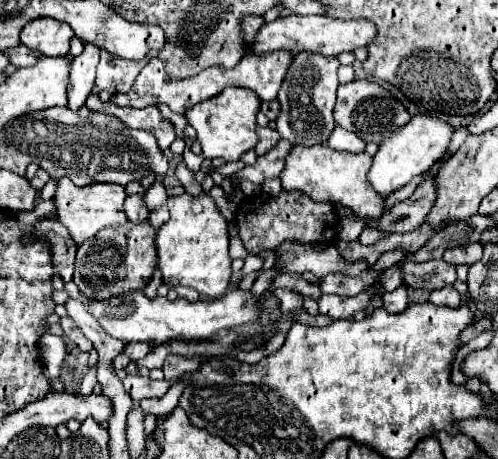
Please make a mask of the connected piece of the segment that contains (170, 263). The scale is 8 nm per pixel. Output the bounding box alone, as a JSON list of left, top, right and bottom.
[155,193,231,299]

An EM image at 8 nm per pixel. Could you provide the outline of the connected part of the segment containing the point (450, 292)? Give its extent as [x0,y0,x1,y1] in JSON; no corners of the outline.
[429,285,461,309]

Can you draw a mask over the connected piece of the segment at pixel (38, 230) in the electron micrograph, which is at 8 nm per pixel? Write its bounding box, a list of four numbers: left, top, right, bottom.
[33,217,77,281]

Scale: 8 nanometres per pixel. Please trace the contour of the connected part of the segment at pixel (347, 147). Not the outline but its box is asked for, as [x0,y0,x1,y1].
[327,125,365,153]

